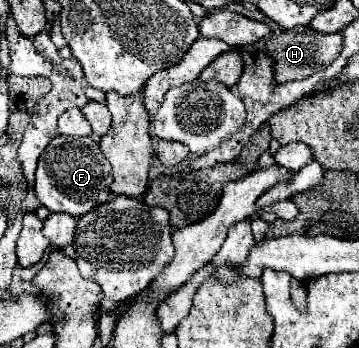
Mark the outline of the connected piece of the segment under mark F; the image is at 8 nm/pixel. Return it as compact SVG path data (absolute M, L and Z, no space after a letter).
M56 136L44 148L38 158L36 168L36 196L50 212L66 212L70 216L84 216L94 210L98 204L108 200L112 184L110 162L98 148L98 142L92 136L74 138L74 136Z

